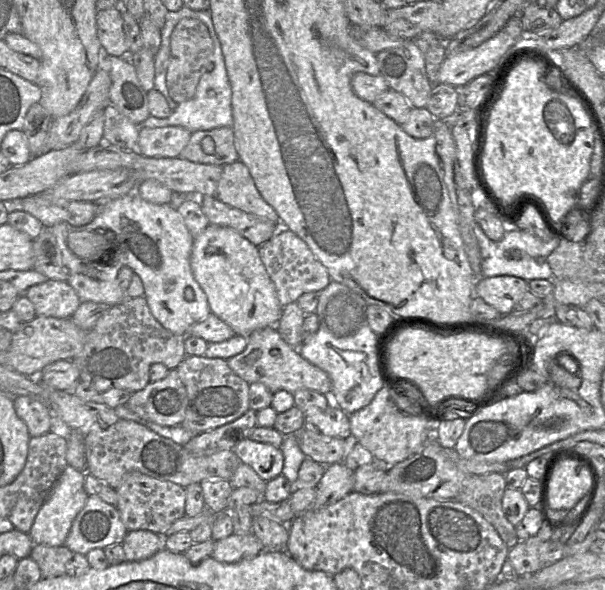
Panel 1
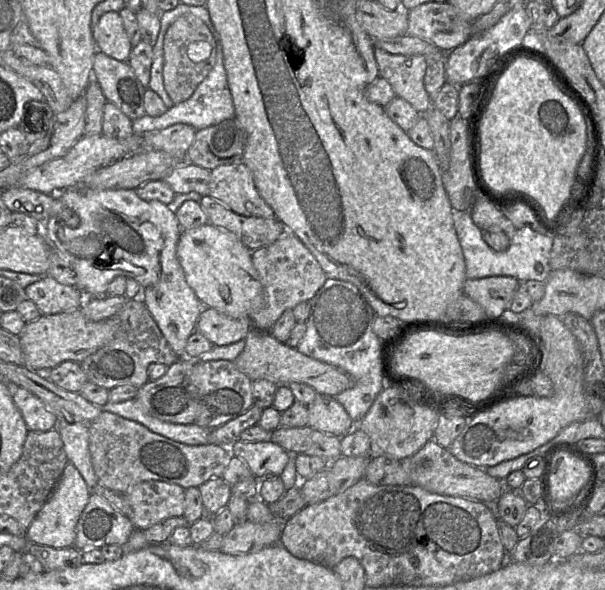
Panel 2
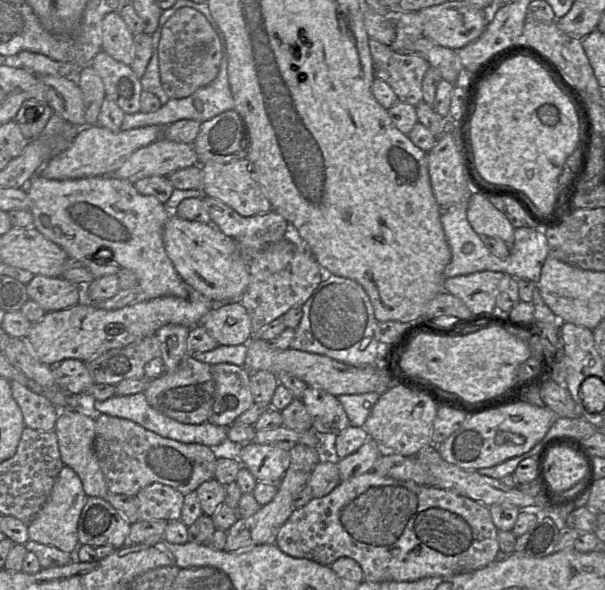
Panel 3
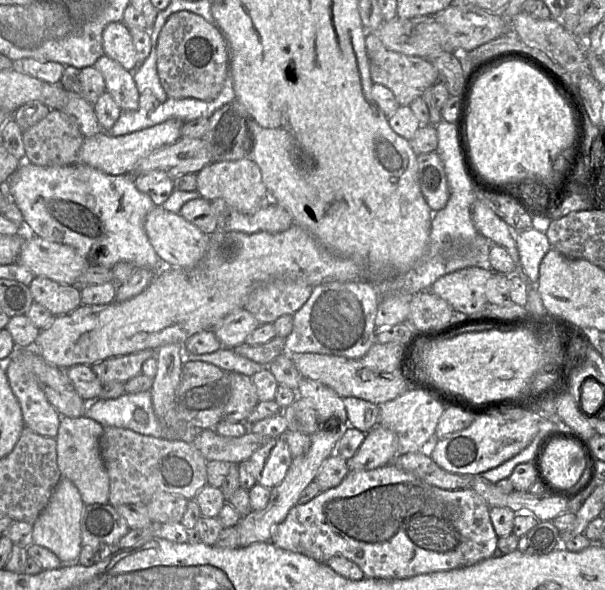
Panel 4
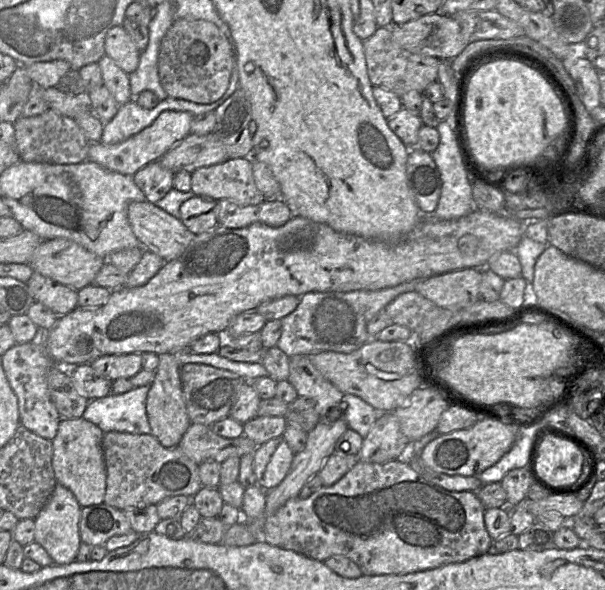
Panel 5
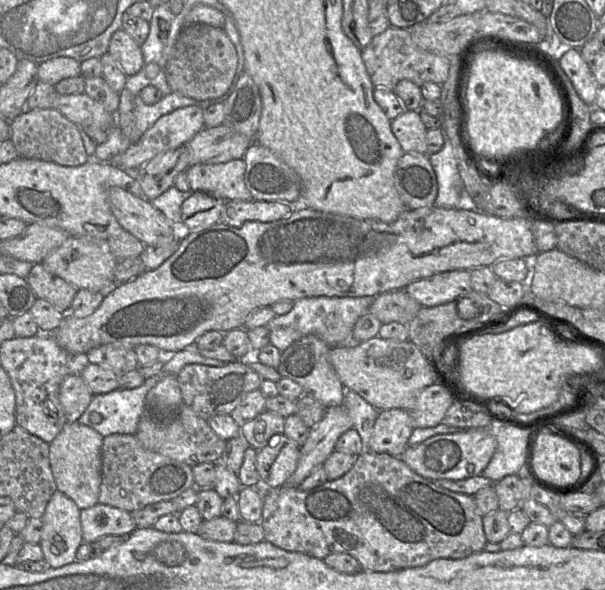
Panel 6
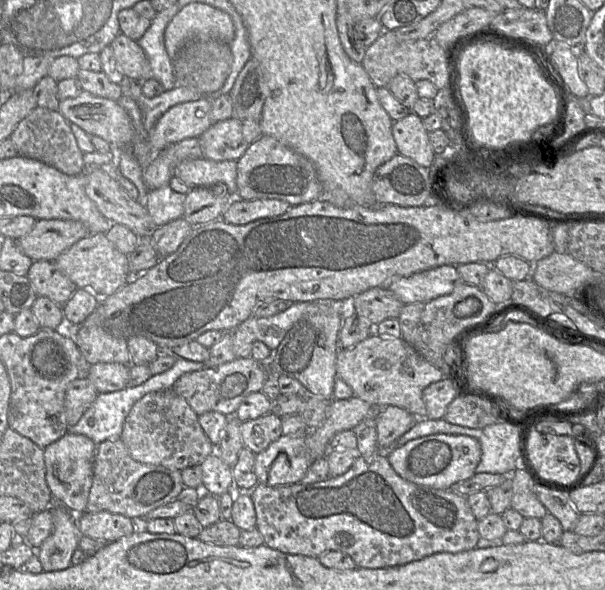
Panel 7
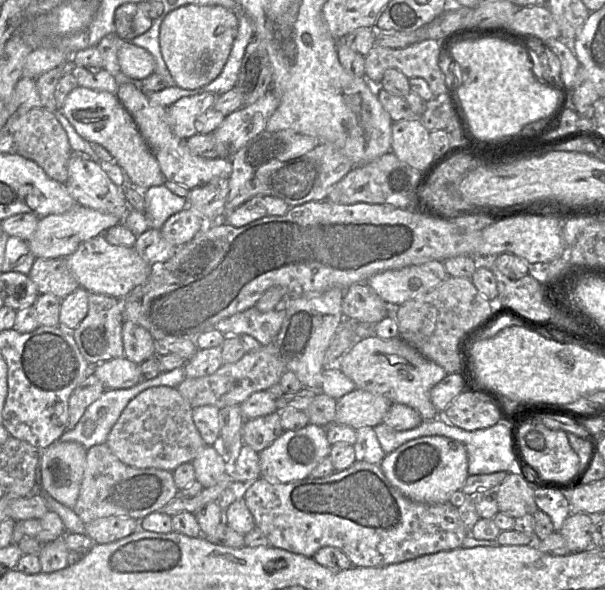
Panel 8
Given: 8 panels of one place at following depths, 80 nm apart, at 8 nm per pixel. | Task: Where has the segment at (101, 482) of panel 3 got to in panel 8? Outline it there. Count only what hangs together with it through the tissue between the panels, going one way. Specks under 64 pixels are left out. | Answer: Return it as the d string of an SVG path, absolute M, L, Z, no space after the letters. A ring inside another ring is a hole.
M57 440L41 451L38 470L38 492L45 492L61 504L73 509L80 492L87 449L78 442Z

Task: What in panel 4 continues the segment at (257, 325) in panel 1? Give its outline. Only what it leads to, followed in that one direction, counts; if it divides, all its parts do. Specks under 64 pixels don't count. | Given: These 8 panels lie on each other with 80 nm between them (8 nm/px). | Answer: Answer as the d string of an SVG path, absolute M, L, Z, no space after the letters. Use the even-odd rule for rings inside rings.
M154 207L146 216L144 229L150 243L165 266L190 269L198 264L204 256L210 235L204 234L193 223L180 214Z

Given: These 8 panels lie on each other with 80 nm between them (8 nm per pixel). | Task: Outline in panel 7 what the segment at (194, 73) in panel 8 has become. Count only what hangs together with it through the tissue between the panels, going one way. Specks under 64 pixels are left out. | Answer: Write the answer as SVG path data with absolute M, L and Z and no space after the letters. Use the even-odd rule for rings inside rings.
M191 2L178 11L167 24L164 44L173 61L180 50L198 38L214 38L230 44L235 35L229 14L202 2Z

